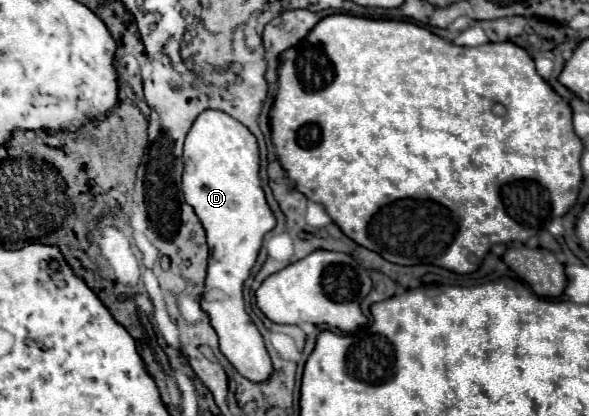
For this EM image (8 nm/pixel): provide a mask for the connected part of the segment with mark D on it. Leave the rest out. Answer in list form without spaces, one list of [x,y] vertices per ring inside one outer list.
[[[204,110],[192,124],[184,142],[182,188],[186,202],[198,214],[210,246],[208,276],[202,294],[202,310],[210,316],[220,338],[220,350],[228,362],[250,382],[266,382],[272,362],[258,328],[244,308],[242,286],[250,276],[264,234],[276,226],[258,178],[258,142],[254,134],[220,110]]]

